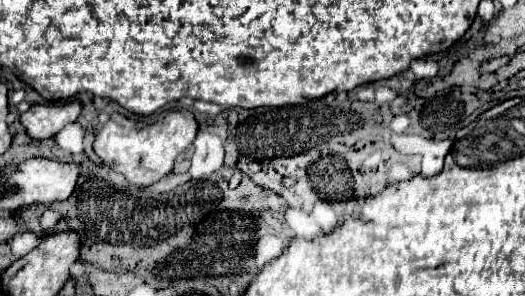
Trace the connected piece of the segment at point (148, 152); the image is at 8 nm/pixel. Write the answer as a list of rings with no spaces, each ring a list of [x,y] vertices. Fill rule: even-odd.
[[[187,109],[169,111],[163,117],[163,121],[149,125],[147,131],[137,131],[137,123],[133,119],[127,119],[121,113],[111,113],[109,121],[97,131],[93,151],[105,165],[109,165],[115,173],[123,175],[127,183],[145,187],[157,183],[159,179],[163,179],[173,171],[177,155],[183,153],[193,143],[197,131],[199,125],[193,113]]]

